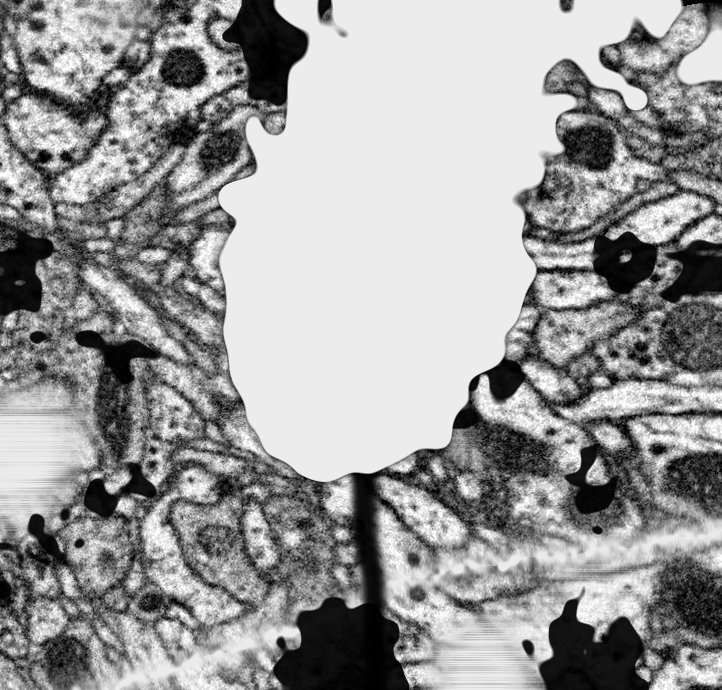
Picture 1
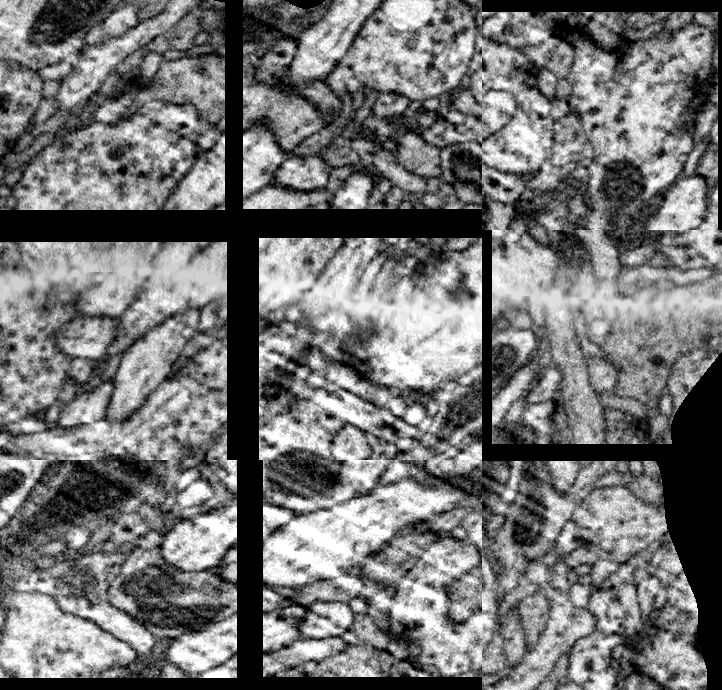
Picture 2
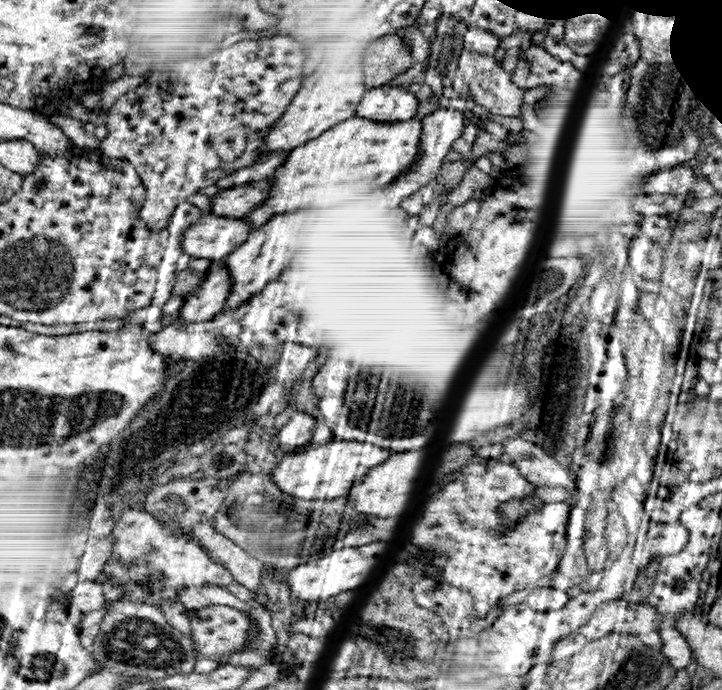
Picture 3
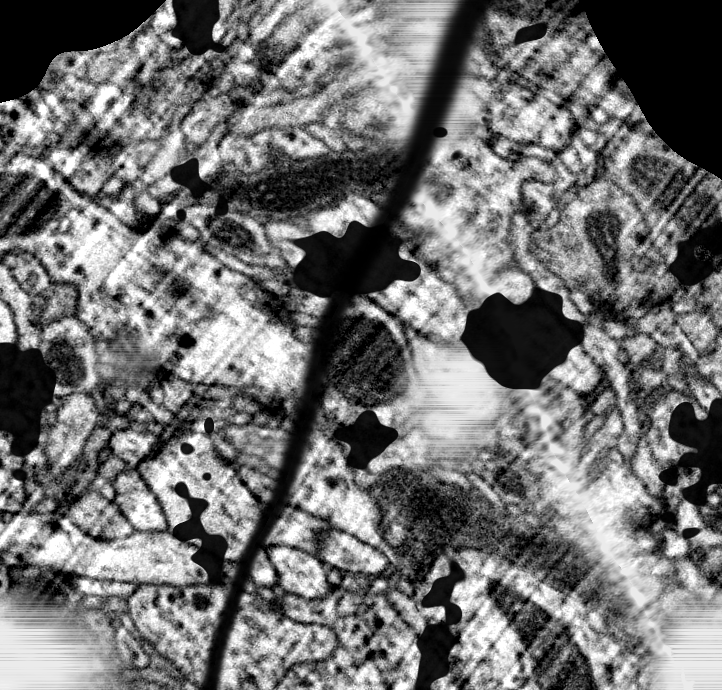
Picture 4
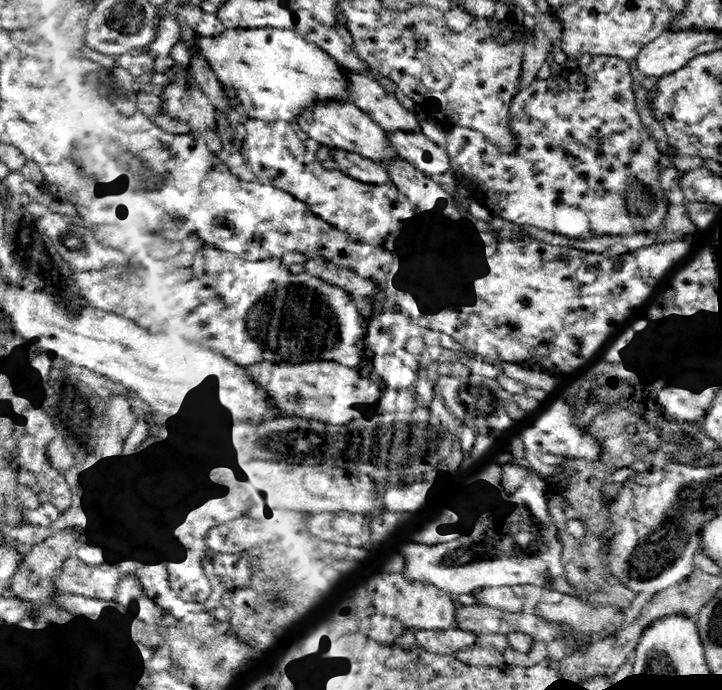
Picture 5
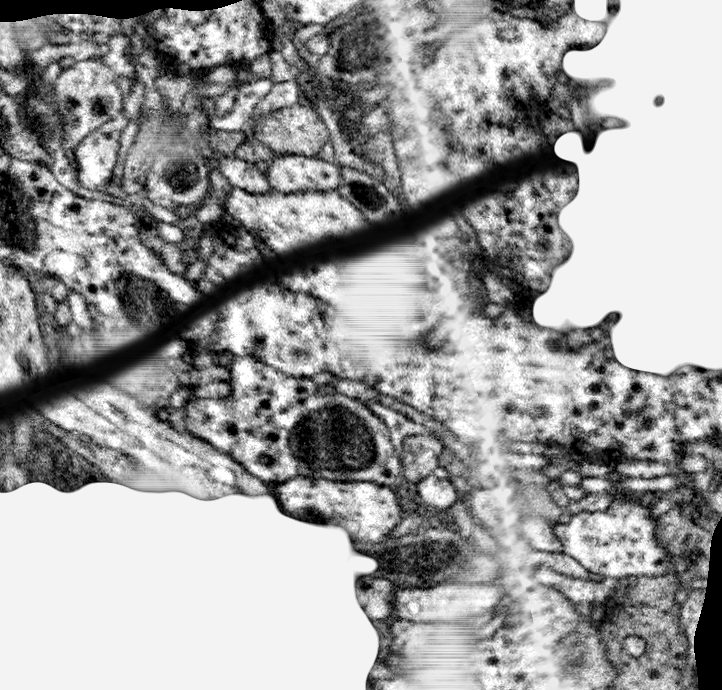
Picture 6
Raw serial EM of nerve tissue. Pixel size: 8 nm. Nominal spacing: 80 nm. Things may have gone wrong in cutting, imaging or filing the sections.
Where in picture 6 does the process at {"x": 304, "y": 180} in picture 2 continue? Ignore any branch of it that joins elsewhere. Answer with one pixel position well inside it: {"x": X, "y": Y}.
{"x": 287, "y": 174}

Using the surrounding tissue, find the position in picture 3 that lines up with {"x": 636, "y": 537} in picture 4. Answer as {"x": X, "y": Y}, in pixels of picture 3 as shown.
{"x": 139, "y": 550}

